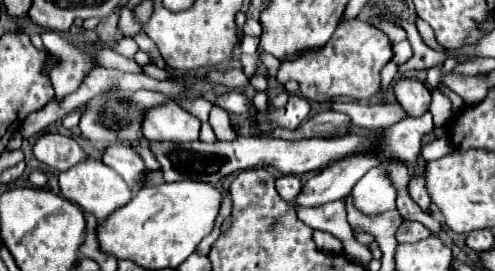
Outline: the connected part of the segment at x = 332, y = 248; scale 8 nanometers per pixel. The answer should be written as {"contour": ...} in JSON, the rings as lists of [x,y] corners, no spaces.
{"contour":[[[314,231],[312,239],[324,253],[342,253],[342,243],[334,235],[328,235],[326,231]]]}

